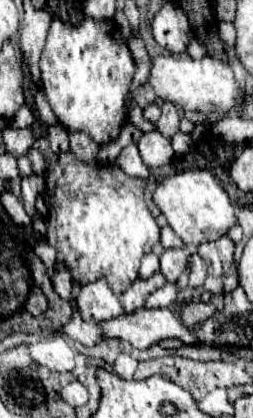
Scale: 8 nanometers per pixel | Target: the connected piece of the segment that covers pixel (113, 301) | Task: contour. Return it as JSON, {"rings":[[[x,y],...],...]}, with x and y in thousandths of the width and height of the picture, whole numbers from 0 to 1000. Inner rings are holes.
{"rings":[[[379,670],[379,675],[332,679],[300,722],[316,737],[324,766],[356,770],[356,775],[387,775],[403,766],[435,766],[435,761],[490,751],[482,732],[466,722],[466,708],[427,689],[419,670]]]}

